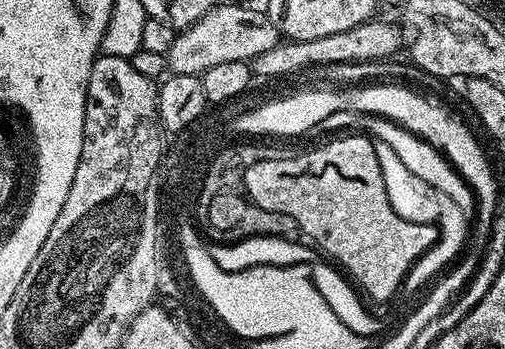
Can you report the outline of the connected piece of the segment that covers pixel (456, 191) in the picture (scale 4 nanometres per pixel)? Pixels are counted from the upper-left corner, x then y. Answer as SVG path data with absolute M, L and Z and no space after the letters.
M337 112L325 118L323 122L319 122L317 126L312 126L307 130L303 135L303 144L305 142L304 147L306 149L316 148L320 143L330 144L338 136L347 136L356 132L364 134L373 140L387 142L387 146L391 146L391 150L395 150L395 155L407 165L407 170L411 170L411 174L423 178L423 182L435 186L435 190L443 190L443 194L447 194L447 198L451 198L451 202L455 202L459 206L459 210L463 210L466 214L474 211L474 191L466 184L454 166L449 163L444 153L425 141L423 137L417 136L411 130L393 120L367 113Z

